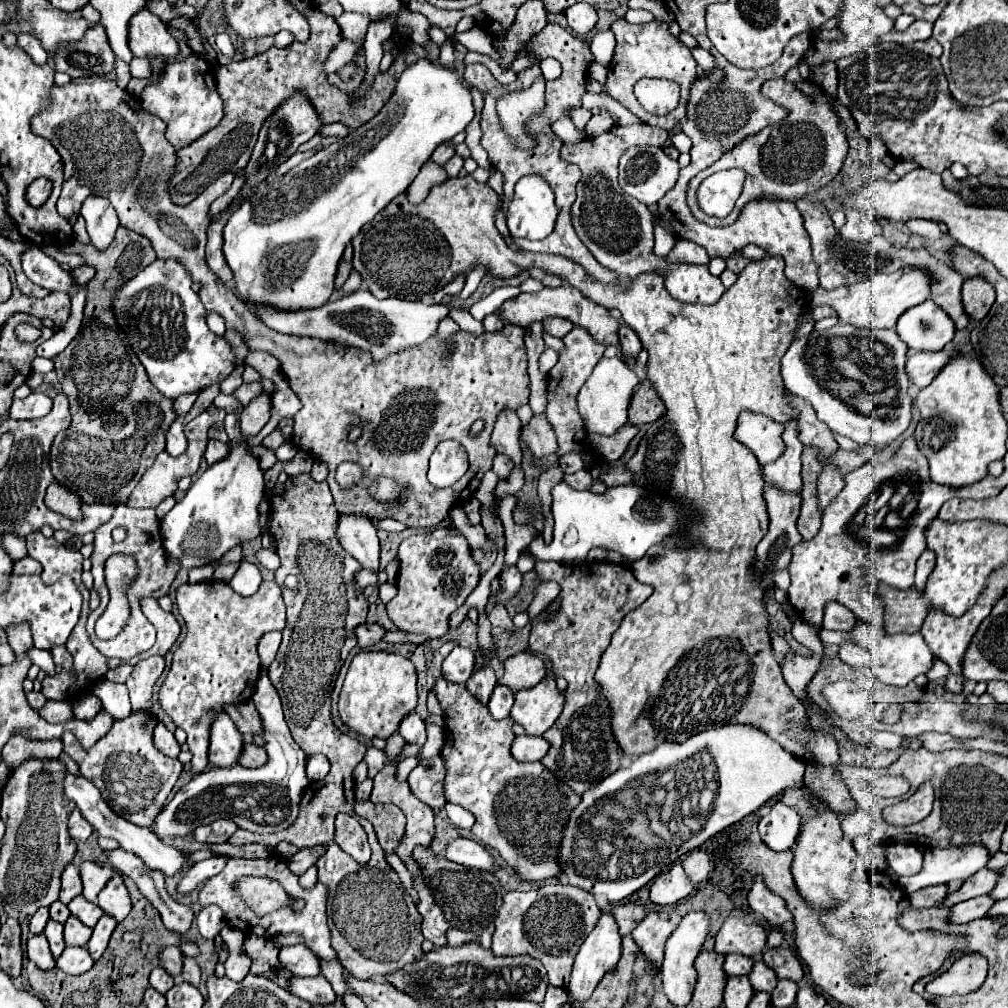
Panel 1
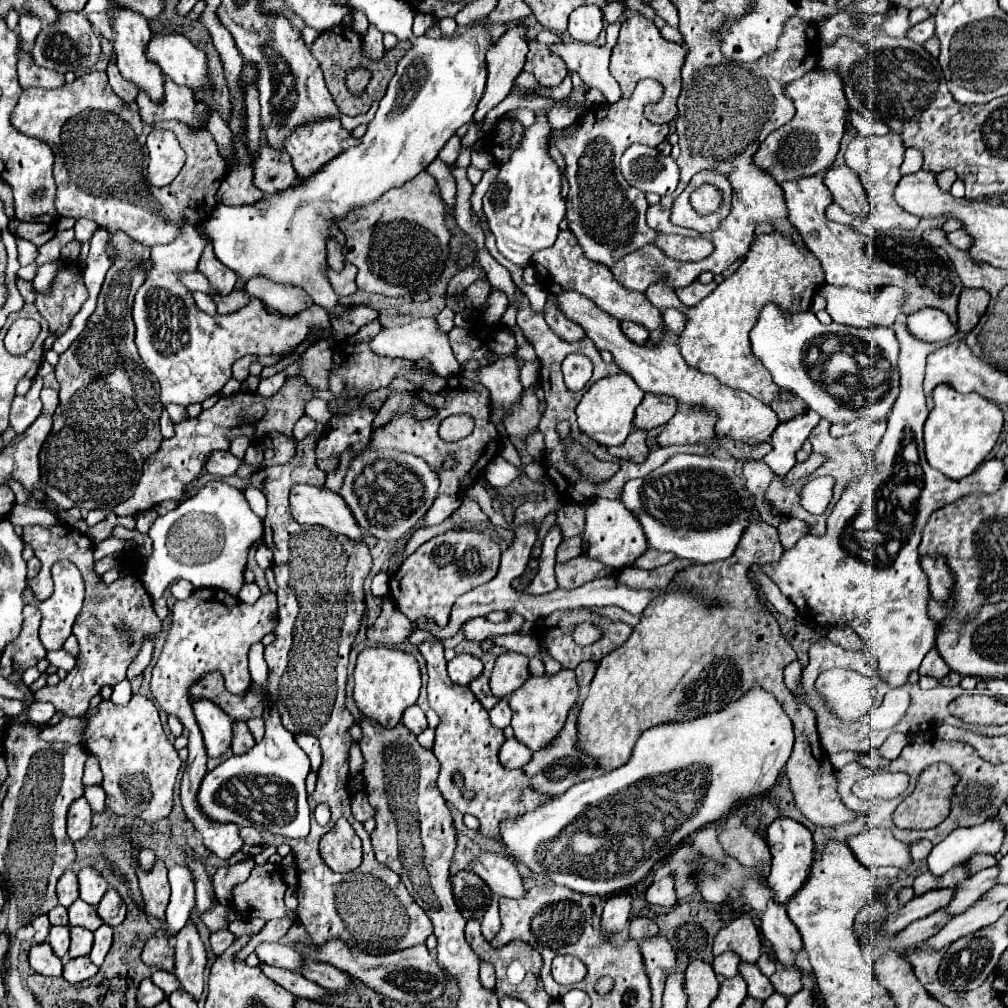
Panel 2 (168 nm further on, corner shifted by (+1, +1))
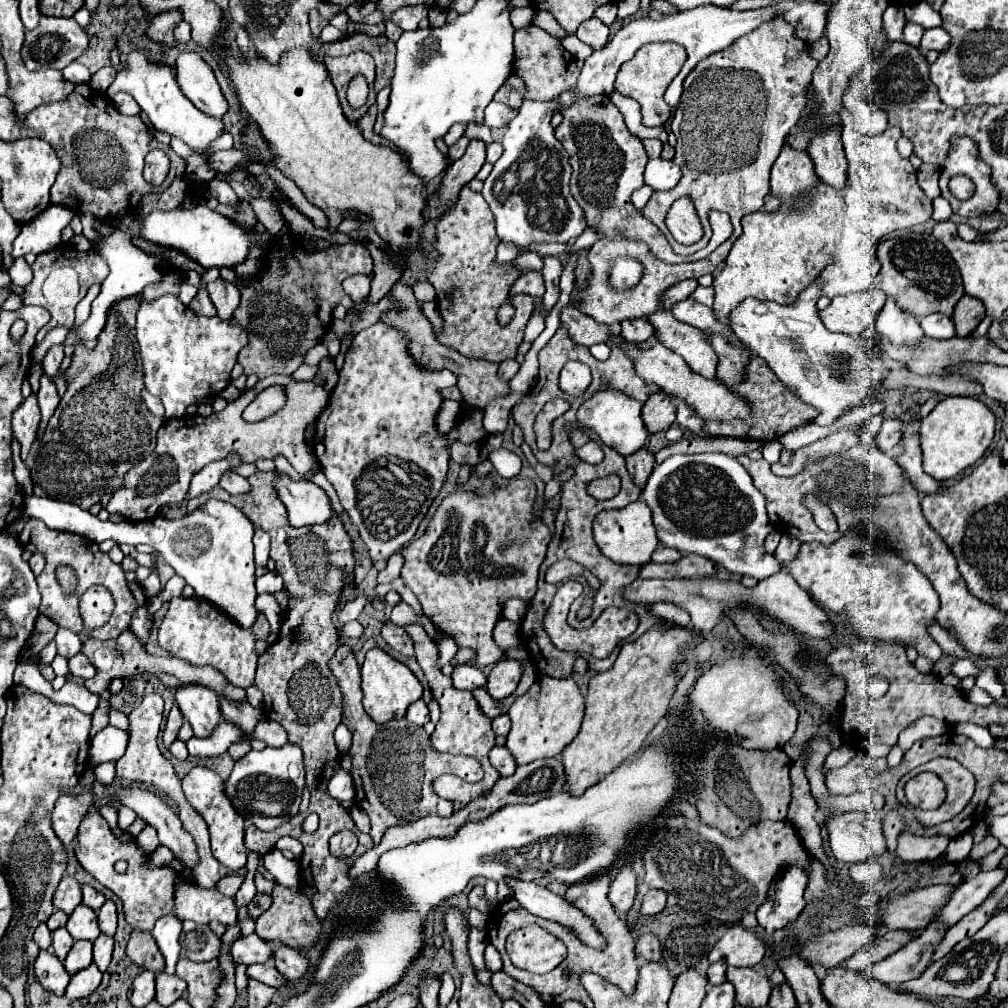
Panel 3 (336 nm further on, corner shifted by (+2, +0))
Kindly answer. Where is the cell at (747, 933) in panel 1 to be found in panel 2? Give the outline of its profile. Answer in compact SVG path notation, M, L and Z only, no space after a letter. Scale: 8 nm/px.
M739 917L723 927L713 941L713 955L733 951L741 961L755 963L761 957L761 937L751 917Z

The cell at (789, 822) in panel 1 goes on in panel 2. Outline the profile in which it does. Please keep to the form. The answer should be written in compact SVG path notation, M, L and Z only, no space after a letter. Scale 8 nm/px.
M781 817L777 821L773 821L767 829L767 843L771 849L771 873L765 879L765 885L775 893L773 901L787 905L787 901L797 895L797 891L801 891L801 885L805 885L807 877L809 877L809 865L813 863L813 837L811 831L801 825L799 821L793 821L789 817Z

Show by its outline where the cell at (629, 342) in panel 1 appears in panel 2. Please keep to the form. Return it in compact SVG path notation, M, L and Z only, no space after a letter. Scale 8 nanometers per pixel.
M623 321L623 323L621 323L621 329L623 329L623 333L625 333L631 341L635 341L635 343L639 343L639 345L649 339L649 329L645 329L643 325Z

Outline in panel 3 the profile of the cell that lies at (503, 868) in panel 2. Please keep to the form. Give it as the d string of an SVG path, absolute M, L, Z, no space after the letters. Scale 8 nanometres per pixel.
M506 878L506 884L510 886L514 898L520 902L520 906L524 906L530 914L542 916L548 920L556 920L556 922L572 928L576 932L576 936L588 946L596 946L596 948L604 946L600 934L592 926L592 920L586 918L580 910L576 910L576 906L568 904L564 898L548 892L538 882Z

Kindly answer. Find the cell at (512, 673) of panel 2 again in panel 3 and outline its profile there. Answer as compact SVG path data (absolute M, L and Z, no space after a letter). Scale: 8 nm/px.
M504 658L504 660L496 662L492 672L488 674L486 690L494 700L502 700L516 690L520 676L522 676L522 664L518 660Z

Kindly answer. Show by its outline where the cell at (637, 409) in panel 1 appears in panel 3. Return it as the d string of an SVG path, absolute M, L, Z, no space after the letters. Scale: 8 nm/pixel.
M664 392L652 394L642 406L642 420L644 420L644 426L650 434L660 432L660 430L668 430L672 426L672 422L676 420L674 400Z

